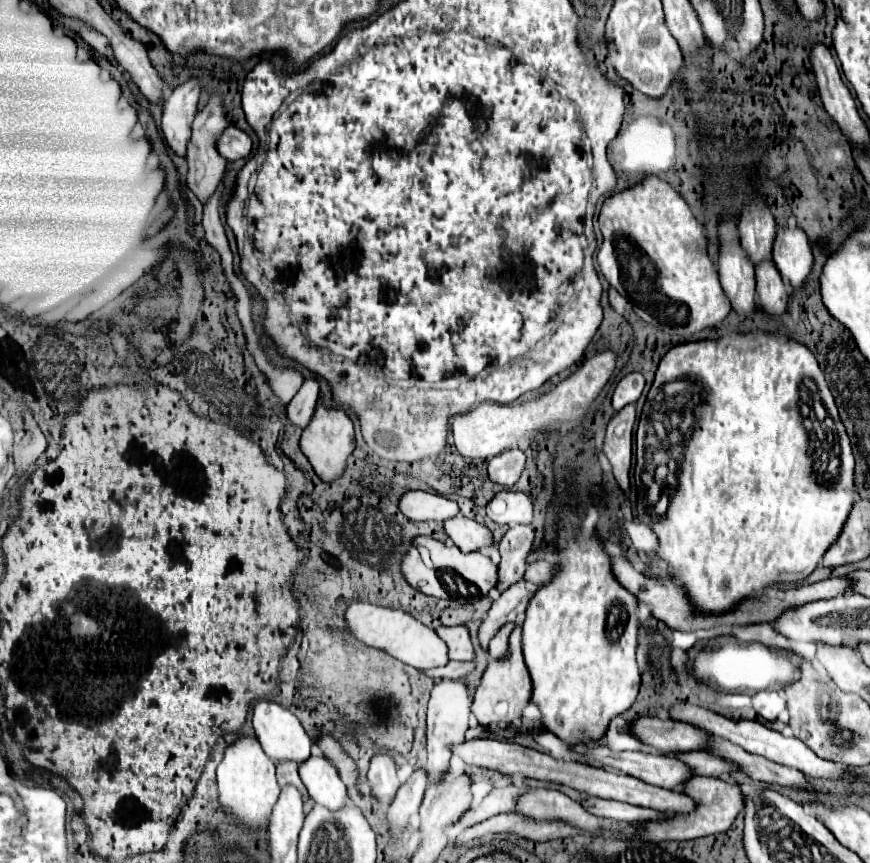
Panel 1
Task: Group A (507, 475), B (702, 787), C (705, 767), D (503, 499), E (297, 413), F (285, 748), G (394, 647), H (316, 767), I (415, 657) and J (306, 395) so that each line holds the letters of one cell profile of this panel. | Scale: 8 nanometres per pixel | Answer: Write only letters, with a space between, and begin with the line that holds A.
A
B
C
D
E J
F
G I
H

